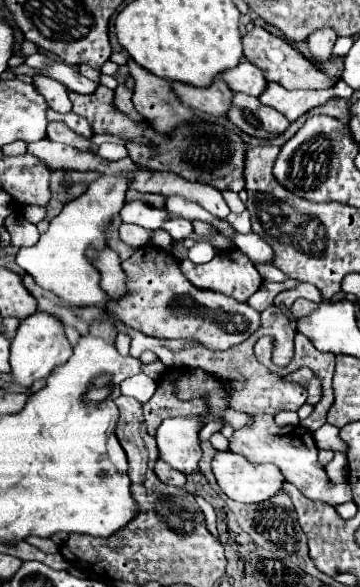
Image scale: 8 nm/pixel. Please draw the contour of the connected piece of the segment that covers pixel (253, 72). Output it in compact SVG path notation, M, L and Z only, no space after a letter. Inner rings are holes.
M245 57L239 61L239 65L225 69L219 77L229 85L229 89L241 91L241 93L247 93L253 97L257 97L267 85L263 73L255 65L251 65Z

